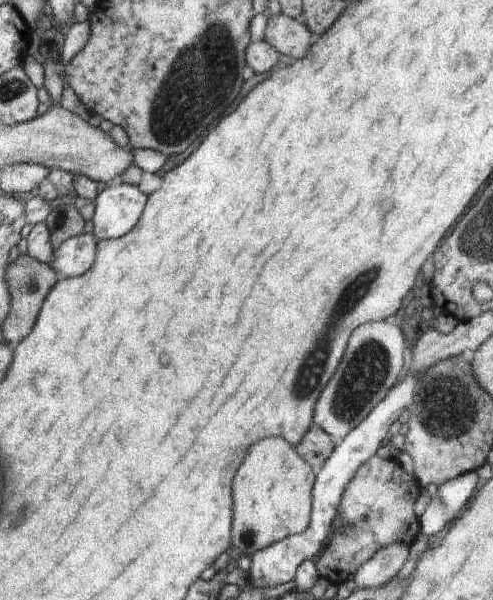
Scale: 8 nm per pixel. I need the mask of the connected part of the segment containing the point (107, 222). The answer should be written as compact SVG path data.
M119 184L97 194L92 217L95 239L100 242L125 236L141 219L145 201L149 196L131 184Z

